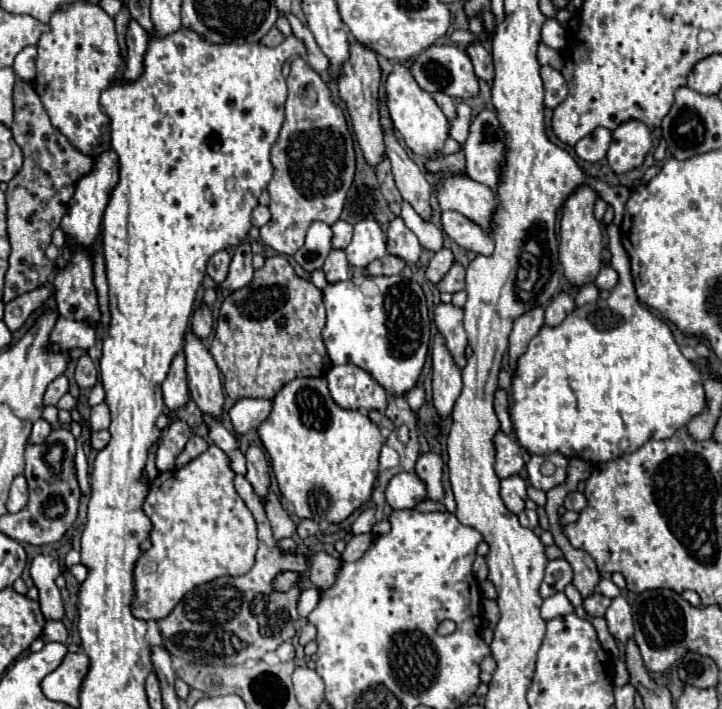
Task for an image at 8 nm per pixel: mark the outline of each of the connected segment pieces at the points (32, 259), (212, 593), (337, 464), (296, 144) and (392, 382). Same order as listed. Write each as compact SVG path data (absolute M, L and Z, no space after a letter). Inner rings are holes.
M16 81L14 85L14 123L10 129L14 141L24 153L24 165L6 189L8 235L12 253L2 297L4 303L52 279L54 263L46 259L44 249L50 245L52 231L58 229L60 219L68 209L68 201L72 199L76 181L90 173L94 165L90 157L82 155L78 149L72 149L70 141L50 123L48 113L44 111L32 83Z
M236 475L234 483L238 495L252 511L258 527L258 551L254 567L246 575L220 577L192 589L168 617L158 619L158 629L160 635L164 635L162 639L166 651L196 665L220 667L242 665L248 659L262 659L266 651L274 651L280 643L290 641L296 635L294 623L298 621L296 601L300 587L294 585L288 593L276 593L272 589L272 579L280 571L304 571L306 559L300 555L284 555L282 549L276 547L264 505L256 497L252 485L244 475Z
M302 377L284 385L272 399L272 411L268 419L258 427L258 435L270 455L280 493L294 505L294 513L300 519L340 523L370 499L374 481L378 477L380 449L386 439L370 421L368 413L356 409L340 409L332 401L324 377Z
M296 57L290 65L286 121L272 147L274 177L268 183L270 193L270 221L260 227L260 237L266 245L282 255L294 255L304 245L304 233L312 221L324 221L334 225L342 213L346 193L354 177L354 141L346 127L342 109L330 99L330 89L320 75L302 59ZM310 85L316 89L318 99L312 107L306 107L298 93L300 87Z
M402 275L352 277L326 285L324 305L326 325L322 329L322 339L332 365L354 363L396 397L416 387L430 341L426 297L416 281Z

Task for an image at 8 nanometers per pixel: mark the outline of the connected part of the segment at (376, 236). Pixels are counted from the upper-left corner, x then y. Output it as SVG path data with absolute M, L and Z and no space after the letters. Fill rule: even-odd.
M364 219L354 225L354 237L344 249L348 263L354 267L366 267L374 259L386 255L386 241L380 225L374 219Z

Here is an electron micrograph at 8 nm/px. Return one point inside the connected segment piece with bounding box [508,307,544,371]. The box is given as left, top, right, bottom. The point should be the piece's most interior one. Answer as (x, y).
(531, 323)

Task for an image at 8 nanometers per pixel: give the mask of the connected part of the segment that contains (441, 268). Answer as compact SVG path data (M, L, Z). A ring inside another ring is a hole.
M442 248L436 252L430 260L427 269L426 277L436 284L443 279L444 275L450 270L453 264L454 256L450 248Z

